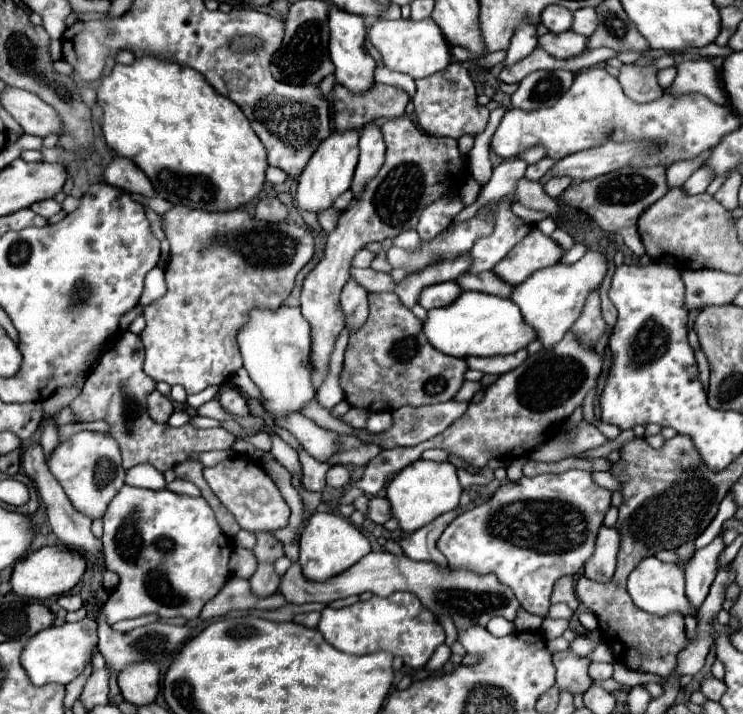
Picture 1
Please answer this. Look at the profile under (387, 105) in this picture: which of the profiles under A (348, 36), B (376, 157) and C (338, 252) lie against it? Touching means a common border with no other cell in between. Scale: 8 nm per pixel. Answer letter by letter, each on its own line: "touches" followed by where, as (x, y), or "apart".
A: touches (353, 92)
B: touches (367, 125)
C: touches (391, 117)

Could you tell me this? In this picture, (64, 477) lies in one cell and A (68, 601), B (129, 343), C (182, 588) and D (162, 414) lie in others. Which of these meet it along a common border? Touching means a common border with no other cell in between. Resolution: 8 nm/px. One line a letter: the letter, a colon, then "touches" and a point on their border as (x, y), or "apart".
A: apart
B: touches (117, 449)
C: touches (111, 500)
D: apart

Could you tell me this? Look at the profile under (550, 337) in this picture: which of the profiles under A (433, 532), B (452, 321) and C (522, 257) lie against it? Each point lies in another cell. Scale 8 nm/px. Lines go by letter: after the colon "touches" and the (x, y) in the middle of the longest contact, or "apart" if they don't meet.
A: apart
B: touches (521, 317)
C: touches (534, 271)

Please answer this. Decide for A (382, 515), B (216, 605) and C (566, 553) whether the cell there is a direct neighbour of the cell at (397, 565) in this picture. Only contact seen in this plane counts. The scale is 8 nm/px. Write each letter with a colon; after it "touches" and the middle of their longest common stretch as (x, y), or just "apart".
A: apart
B: touches (284, 597)
C: touches (487, 574)

